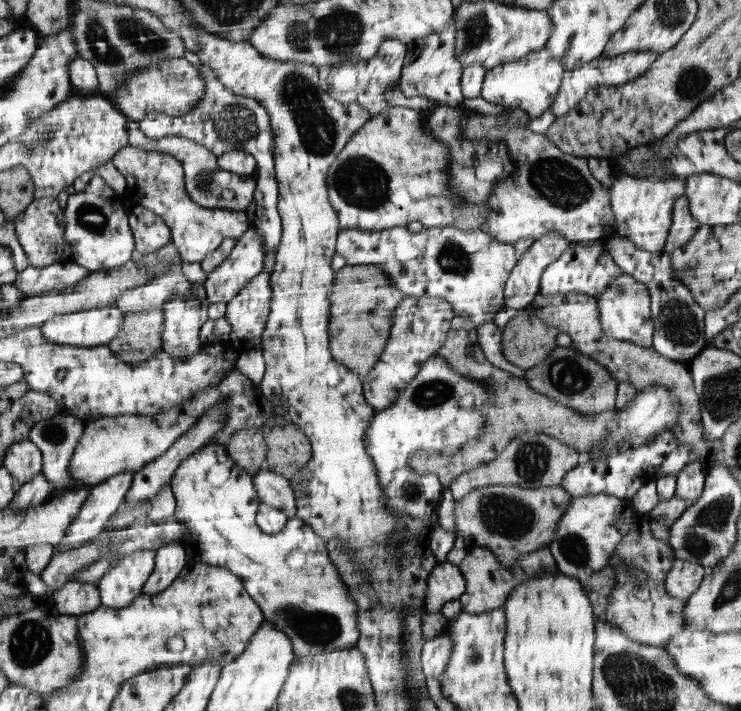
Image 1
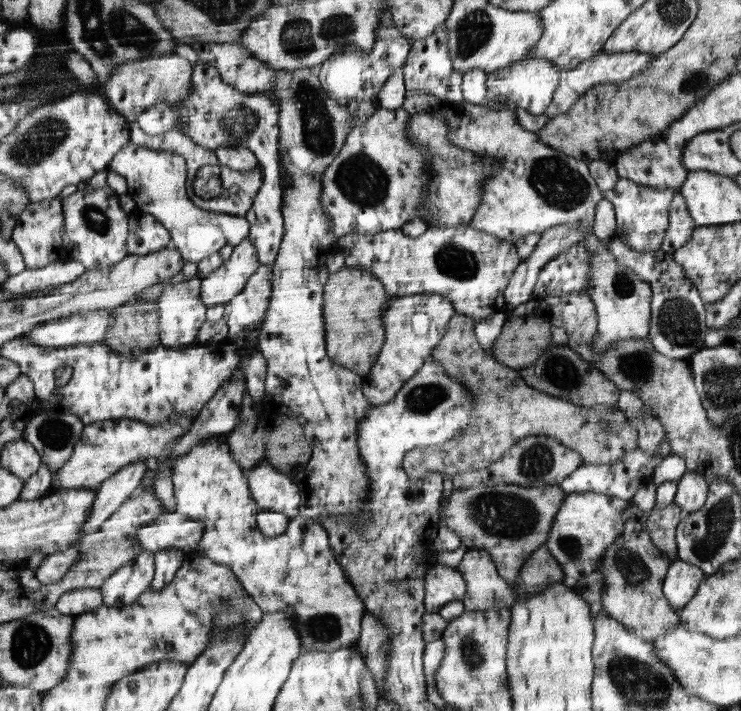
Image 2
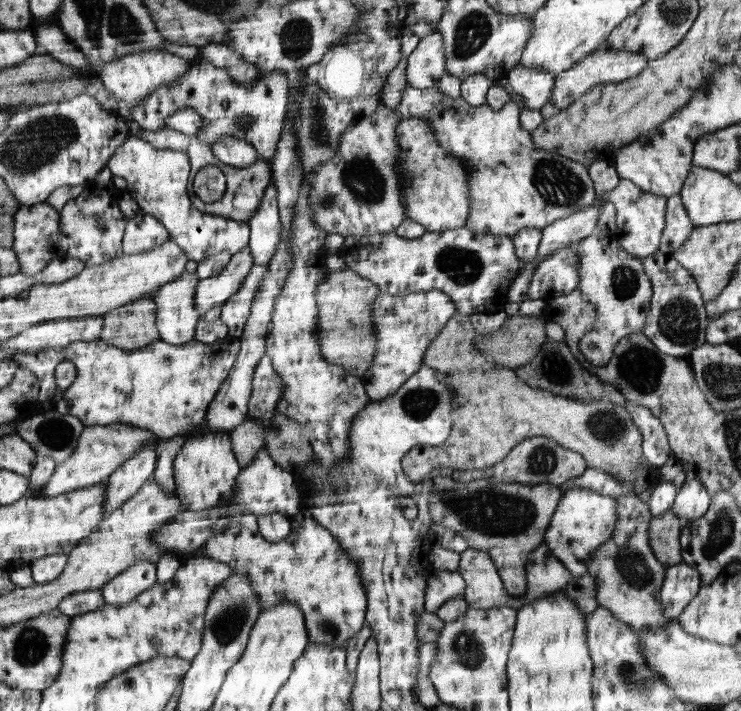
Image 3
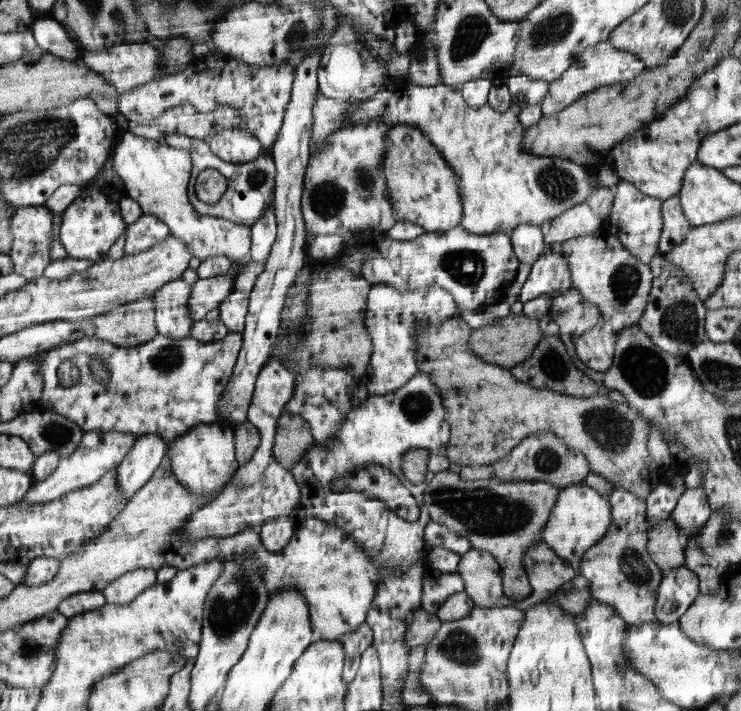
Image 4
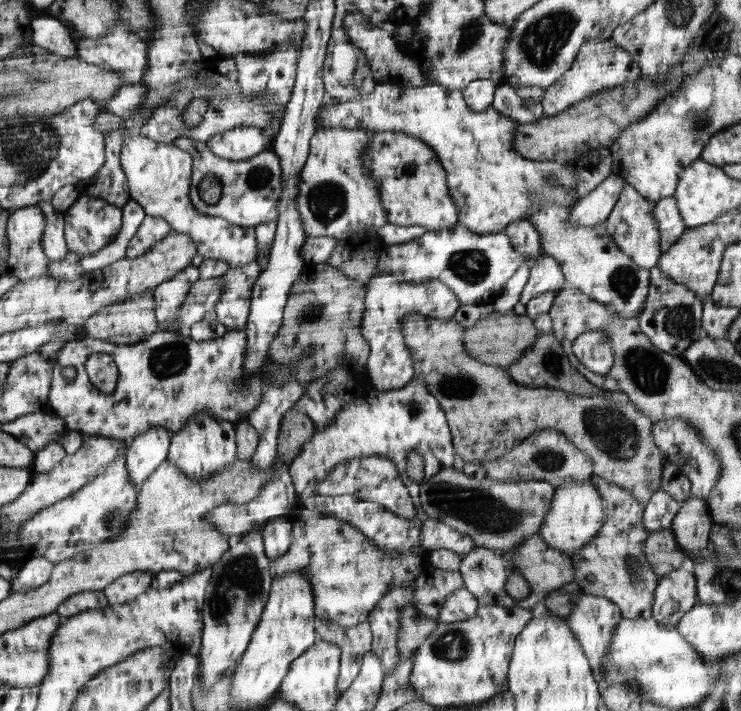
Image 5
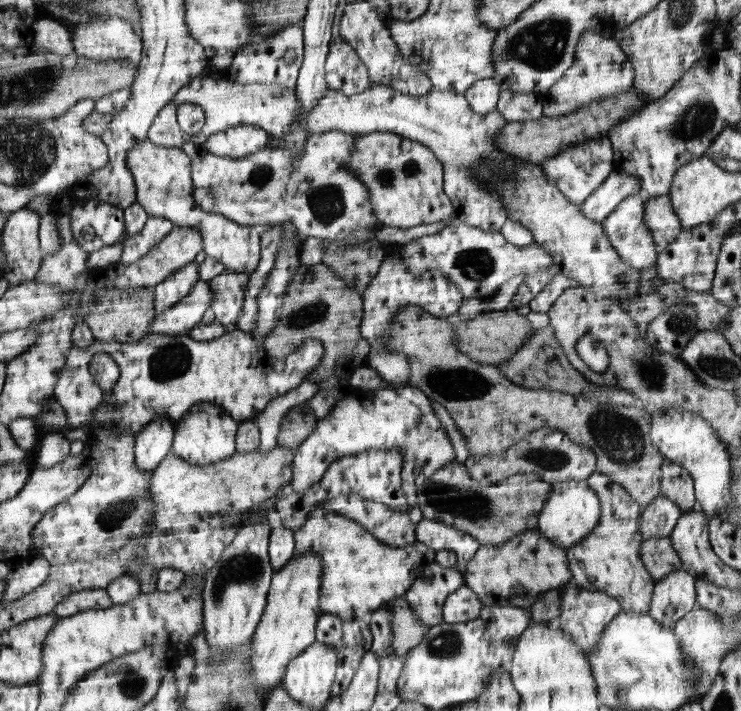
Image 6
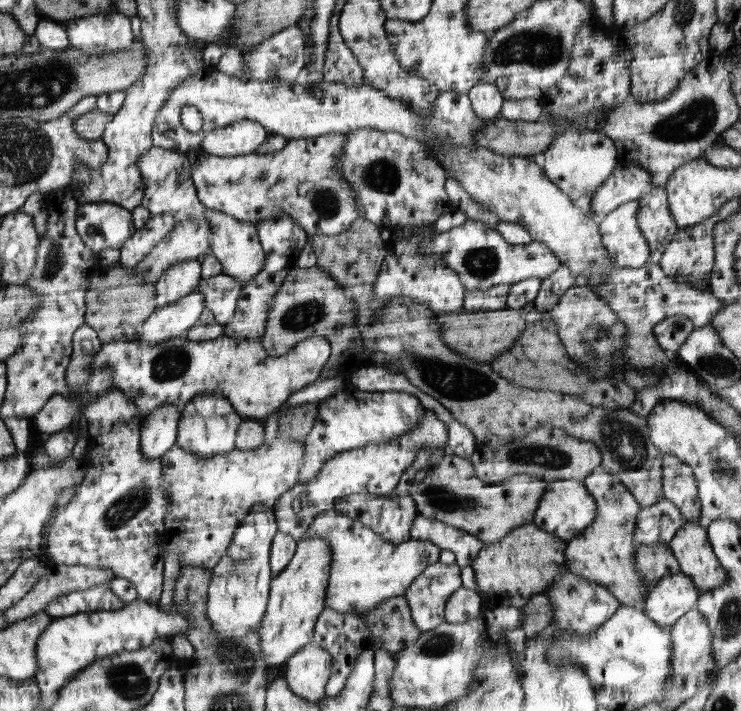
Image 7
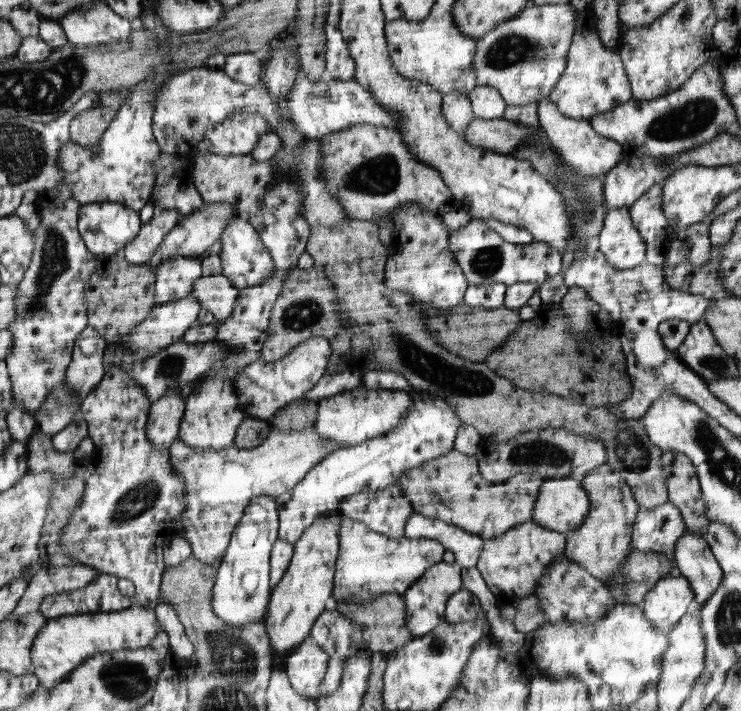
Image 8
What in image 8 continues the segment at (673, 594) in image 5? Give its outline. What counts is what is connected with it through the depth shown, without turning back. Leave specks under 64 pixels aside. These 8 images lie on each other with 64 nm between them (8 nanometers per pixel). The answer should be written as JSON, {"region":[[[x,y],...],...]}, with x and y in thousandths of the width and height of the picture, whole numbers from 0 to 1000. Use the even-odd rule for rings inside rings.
{"region":[[[920,809],[885,817],[866,845],[865,858],[885,886],[901,890],[935,854],[937,833]]]}

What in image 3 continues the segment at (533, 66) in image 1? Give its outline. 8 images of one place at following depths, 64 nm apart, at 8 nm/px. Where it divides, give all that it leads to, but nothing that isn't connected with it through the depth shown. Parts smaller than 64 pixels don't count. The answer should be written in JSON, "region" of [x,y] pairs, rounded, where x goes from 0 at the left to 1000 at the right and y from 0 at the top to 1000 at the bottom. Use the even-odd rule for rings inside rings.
{"region":[[[696,91],[673,113],[672,120],[673,122],[679,122],[688,139],[698,142],[704,153],[729,156],[730,150],[740,142],[741,134],[744,134],[748,110],[744,104],[735,104],[730,98]]]}

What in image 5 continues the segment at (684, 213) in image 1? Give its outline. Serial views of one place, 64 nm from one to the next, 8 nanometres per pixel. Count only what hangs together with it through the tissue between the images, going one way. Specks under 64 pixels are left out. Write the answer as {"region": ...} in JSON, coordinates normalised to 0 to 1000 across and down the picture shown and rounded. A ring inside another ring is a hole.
{"region":[[[908,276],[883,284],[880,302],[889,323],[889,346],[892,353],[897,353],[920,332],[927,318],[922,312]]]}

